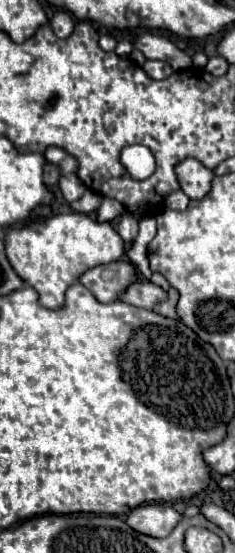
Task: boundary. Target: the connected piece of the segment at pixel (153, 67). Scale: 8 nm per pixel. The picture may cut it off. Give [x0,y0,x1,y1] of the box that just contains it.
[142,61,174,79]

